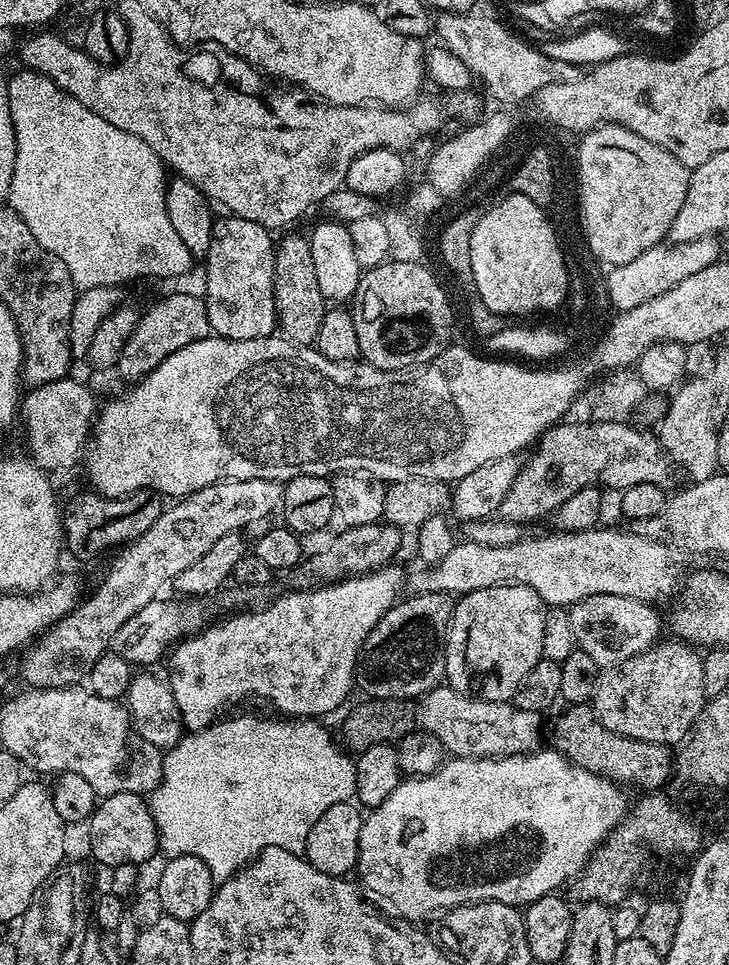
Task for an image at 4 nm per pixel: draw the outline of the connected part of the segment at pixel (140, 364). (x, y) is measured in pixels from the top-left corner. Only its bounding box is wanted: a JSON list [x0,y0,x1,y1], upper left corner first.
[114,292,212,382]

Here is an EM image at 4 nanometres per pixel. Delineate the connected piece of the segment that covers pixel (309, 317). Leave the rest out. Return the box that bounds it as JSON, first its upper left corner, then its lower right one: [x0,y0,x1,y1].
[274,235,326,346]

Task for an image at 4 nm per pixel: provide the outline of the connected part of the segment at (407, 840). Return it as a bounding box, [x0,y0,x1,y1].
[355,750,630,922]

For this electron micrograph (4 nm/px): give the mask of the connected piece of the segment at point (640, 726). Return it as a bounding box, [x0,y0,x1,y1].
[590,642,706,746]

